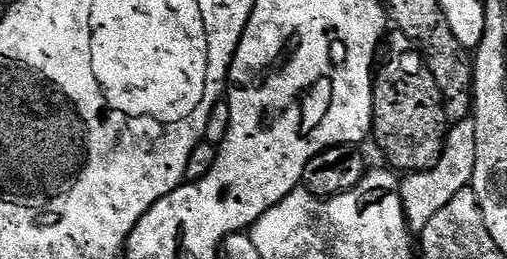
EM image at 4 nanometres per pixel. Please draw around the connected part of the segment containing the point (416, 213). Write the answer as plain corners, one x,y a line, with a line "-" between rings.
471,119
457,121
449,128
448,137
444,140
444,150
438,163
425,173
407,174
400,182
400,198
404,208
404,218
408,224
408,231
413,235
423,233
426,223
458,195
458,191
469,188
474,175
474,154
478,146
474,143
474,123

